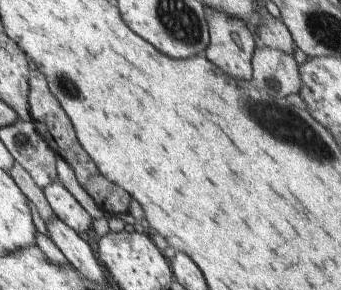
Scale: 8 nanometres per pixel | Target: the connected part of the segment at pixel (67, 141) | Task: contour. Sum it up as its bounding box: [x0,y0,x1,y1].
[28,69,132,215]

